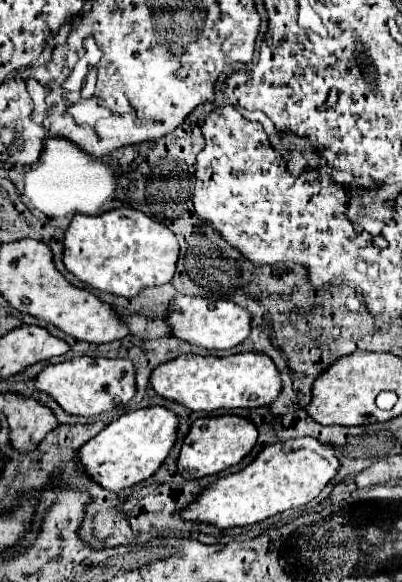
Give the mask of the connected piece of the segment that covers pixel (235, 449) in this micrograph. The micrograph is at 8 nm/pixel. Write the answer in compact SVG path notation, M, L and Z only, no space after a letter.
M239 416L197 418L191 424L191 428L189 428L189 432L181 444L181 452L177 458L179 474L185 480L217 474L229 466L235 466L255 446L255 442L257 442L257 428L247 418L239 418Z

